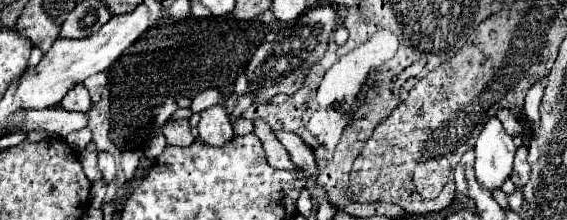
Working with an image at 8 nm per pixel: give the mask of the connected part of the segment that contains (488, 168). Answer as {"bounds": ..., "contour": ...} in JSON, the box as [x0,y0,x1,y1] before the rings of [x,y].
{"bounds":[474,116,516,190],"contour":[[[492,116],[492,120],[482,126],[476,142],[474,170],[478,182],[488,190],[500,188],[512,172],[514,152],[516,144],[512,142],[512,136],[504,130],[502,122]]]}

